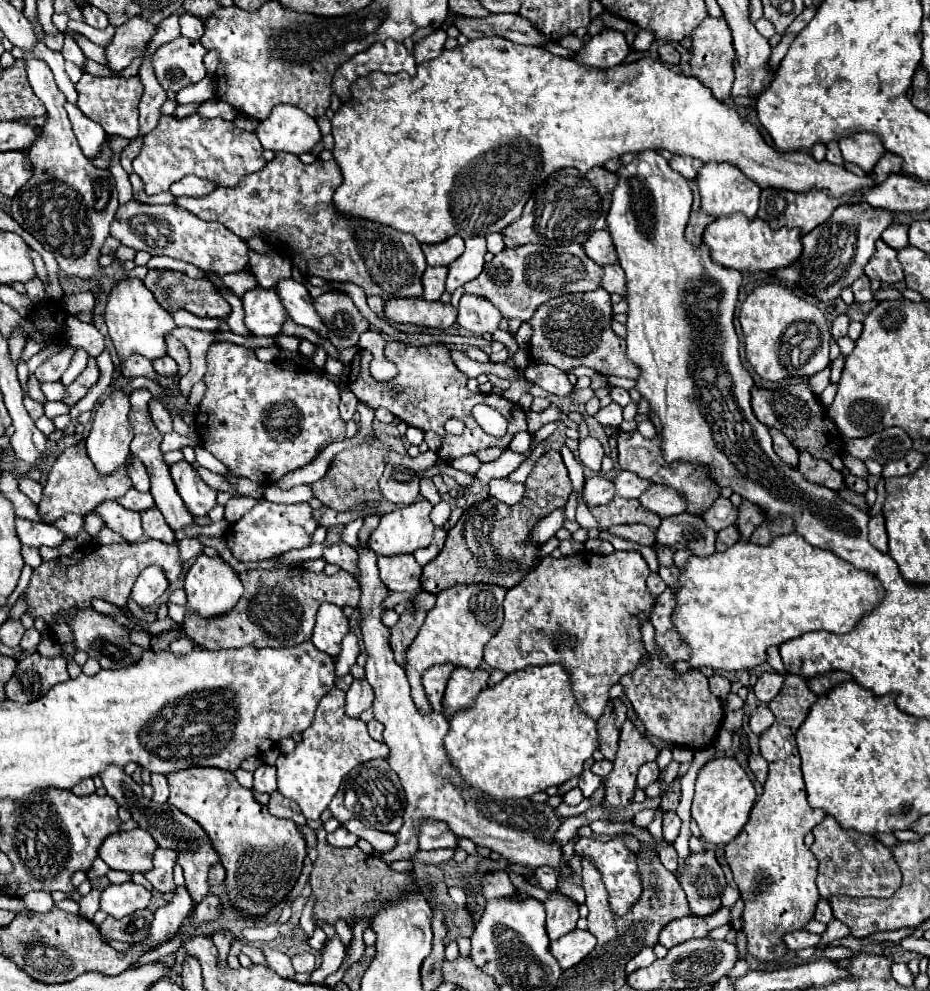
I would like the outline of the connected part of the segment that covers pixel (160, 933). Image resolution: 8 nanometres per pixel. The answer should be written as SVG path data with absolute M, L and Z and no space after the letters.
M177 887L173 901L155 911L155 919L151 923L147 939L143 943L149 949L161 947L169 937L173 937L179 931L181 921L187 917L191 905L193 905L193 901L189 897L189 891L185 887Z

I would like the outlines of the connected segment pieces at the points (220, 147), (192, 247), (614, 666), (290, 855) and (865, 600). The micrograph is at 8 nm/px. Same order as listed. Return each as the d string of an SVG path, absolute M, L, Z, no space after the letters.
M197 113L175 119L161 117L159 125L145 135L141 153L133 161L133 171L143 179L145 193L157 195L169 191L169 185L185 175L203 177L217 187L235 187L243 177L263 169L263 147L255 133L237 129L225 119L201 119Z
M131 199L117 209L111 235L137 251L181 259L193 263L201 271L213 271L221 277L247 267L247 245L243 239L231 233L225 225L203 221L177 205L147 205Z
M635 549L613 551L611 555L583 551L561 559L551 555L543 557L521 583L507 591L503 601L505 621L499 633L485 645L485 663L491 669L499 669L507 675L525 667L541 667L551 663L563 665L579 709L597 721L607 707L609 689L619 681L623 673L635 669L639 657L643 657L643 639L639 627L645 619L649 619L655 605L655 597L651 597L645 587L647 577L647 561Z
M191 767L169 773L169 803L197 821L209 835L227 871L225 887L231 905L245 919L259 919L279 905L297 883L307 857L305 839L291 819L277 819L237 783L231 771Z
M797 533L777 537L767 547L757 547L749 541L737 541L723 553L711 557L689 557L679 573L679 587L675 587L675 607L671 621L681 641L691 649L691 669L711 667L723 671L753 669L765 663L765 651L771 645L781 645L809 631L849 633L857 621L873 609L883 597L883 587L867 571L855 569L851 563L839 559L831 551L809 545Z

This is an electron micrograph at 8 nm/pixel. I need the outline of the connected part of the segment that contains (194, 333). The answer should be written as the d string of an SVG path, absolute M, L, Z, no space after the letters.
M175 327L169 335L179 339L191 355L191 371L179 379L181 393L185 397L189 397L191 387L205 375L205 353L207 353L209 345L213 343L213 333L205 333L205 331L197 331L197 329L189 329L189 327Z

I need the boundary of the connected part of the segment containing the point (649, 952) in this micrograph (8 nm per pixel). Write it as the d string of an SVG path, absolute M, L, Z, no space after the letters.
M647 947L647 949L641 949L629 963L627 963L627 967L625 967L625 971L627 973L633 973L633 971L637 971L637 969L643 969L643 967L649 967L653 961L655 961L657 957L655 957L655 953L653 953L653 949L651 947Z

